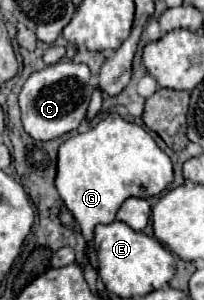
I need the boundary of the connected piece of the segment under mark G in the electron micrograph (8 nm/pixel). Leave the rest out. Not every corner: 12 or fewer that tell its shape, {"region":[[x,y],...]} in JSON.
{"region":[[108,113],[58,149],[56,189],[86,243],[170,157]]}

